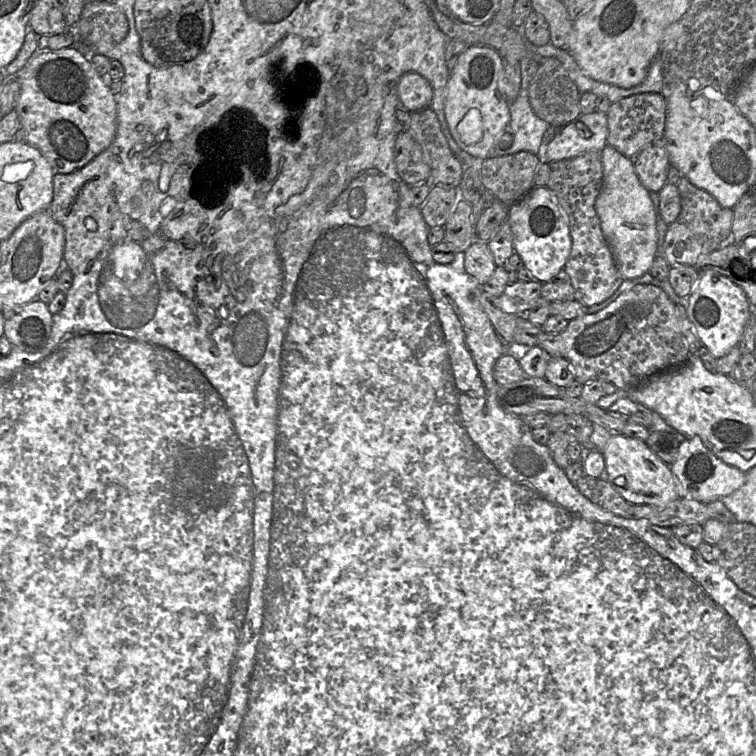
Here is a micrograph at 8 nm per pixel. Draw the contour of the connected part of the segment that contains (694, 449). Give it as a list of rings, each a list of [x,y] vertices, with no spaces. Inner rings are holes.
[[[699,436],[683,440],[679,445],[675,462],[669,466],[678,486],[678,497],[705,504],[733,493],[746,480],[746,473],[716,457]]]

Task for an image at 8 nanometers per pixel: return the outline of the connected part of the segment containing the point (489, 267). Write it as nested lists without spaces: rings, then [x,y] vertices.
[[[474,241],[464,252],[464,271],[479,284],[484,284],[496,268],[488,244]]]

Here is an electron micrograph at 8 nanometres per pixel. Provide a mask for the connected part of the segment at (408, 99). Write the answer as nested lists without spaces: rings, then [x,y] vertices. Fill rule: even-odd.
[[[406,72],[398,83],[398,97],[400,105],[412,113],[431,106],[433,90],[423,76],[416,72]]]

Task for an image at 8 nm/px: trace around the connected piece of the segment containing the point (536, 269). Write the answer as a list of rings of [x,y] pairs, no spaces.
[[[533,187],[535,190],[530,195],[525,195],[518,202],[509,206],[508,223],[513,236],[513,247],[522,262],[536,280],[540,283],[546,283],[557,275],[570,256],[572,240],[570,235],[569,221],[560,208],[554,194],[547,187]]]

